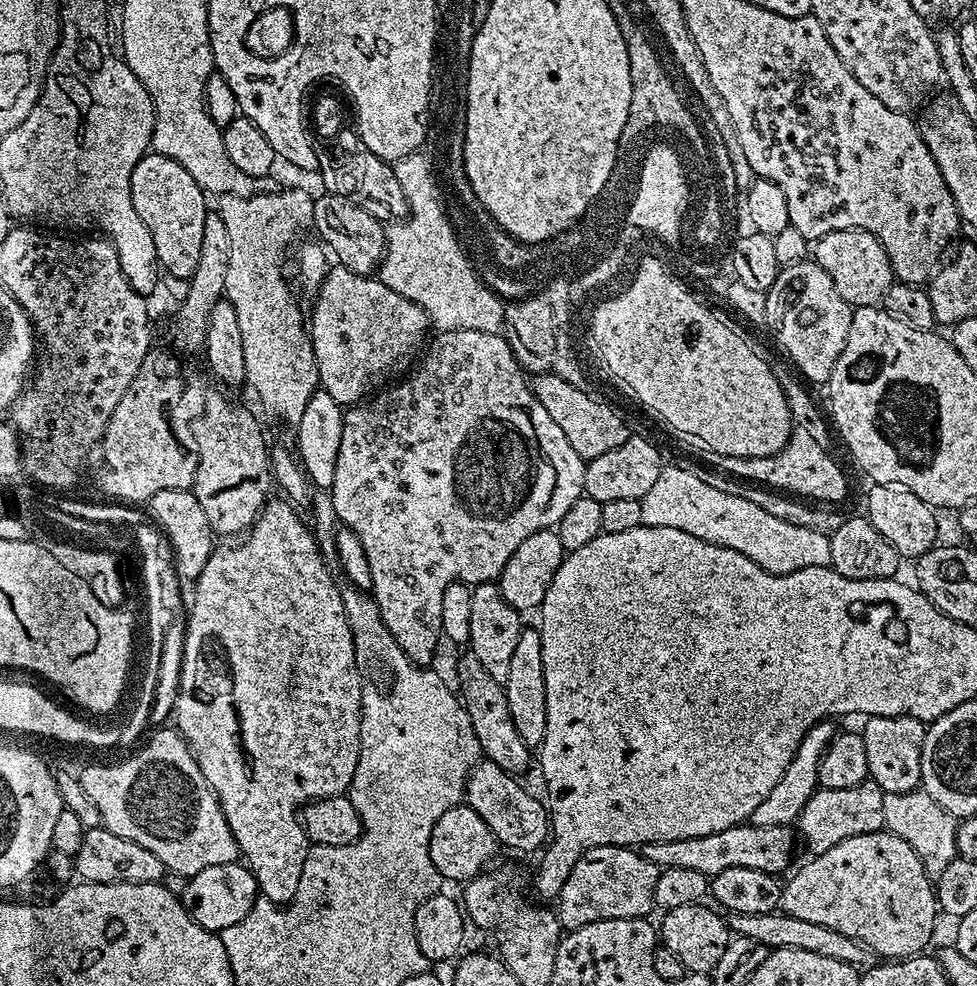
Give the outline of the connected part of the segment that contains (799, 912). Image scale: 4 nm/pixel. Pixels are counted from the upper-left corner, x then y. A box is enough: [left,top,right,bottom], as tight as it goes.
[779,830,938,958]

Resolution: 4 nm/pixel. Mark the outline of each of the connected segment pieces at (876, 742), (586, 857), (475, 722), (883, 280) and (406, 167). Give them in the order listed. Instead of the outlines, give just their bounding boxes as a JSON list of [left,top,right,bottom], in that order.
[[862,716,925,794],[558,844,658,930],[456,650,534,774],[814,228,894,309],[378,151,505,333]]

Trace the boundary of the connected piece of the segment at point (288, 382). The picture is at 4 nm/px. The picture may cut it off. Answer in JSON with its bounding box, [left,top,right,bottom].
[216,189,320,432]

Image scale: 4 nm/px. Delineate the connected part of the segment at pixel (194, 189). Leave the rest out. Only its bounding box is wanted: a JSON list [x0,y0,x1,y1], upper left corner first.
[130,154,209,282]

